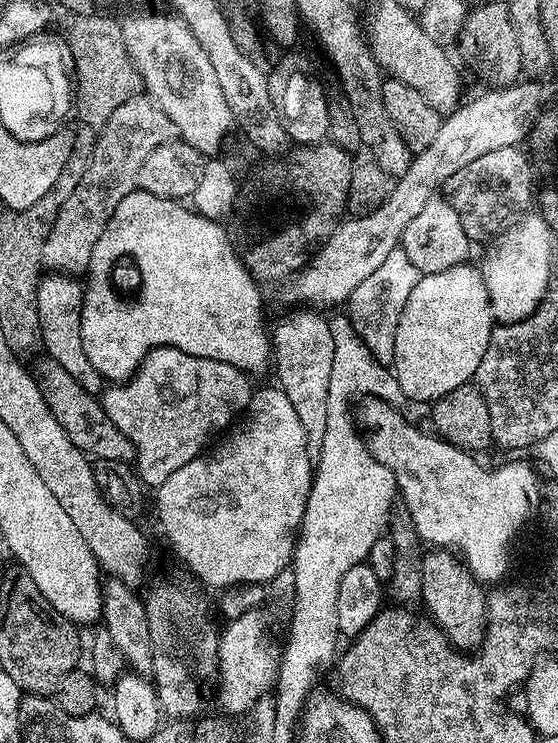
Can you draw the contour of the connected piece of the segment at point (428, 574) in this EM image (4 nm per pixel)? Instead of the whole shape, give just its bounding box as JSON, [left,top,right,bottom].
[420,552,488,654]

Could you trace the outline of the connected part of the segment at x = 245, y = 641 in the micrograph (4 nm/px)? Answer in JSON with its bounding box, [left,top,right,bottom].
[216,610,278,716]

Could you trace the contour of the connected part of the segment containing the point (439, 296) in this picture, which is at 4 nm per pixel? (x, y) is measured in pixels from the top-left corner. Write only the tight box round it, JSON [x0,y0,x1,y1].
[392,262,494,402]

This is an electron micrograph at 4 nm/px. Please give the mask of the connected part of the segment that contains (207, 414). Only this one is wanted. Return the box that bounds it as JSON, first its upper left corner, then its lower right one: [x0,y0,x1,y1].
[103,348,254,488]

